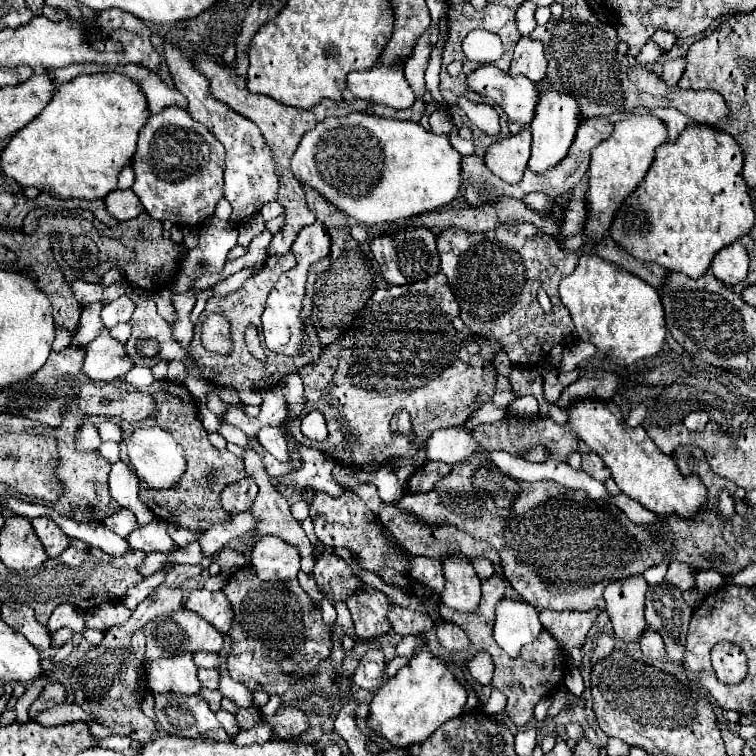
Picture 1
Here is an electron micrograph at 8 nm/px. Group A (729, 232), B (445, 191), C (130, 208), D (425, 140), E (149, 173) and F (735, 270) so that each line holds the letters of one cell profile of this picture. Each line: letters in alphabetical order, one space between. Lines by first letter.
A
B D
C
E
F

